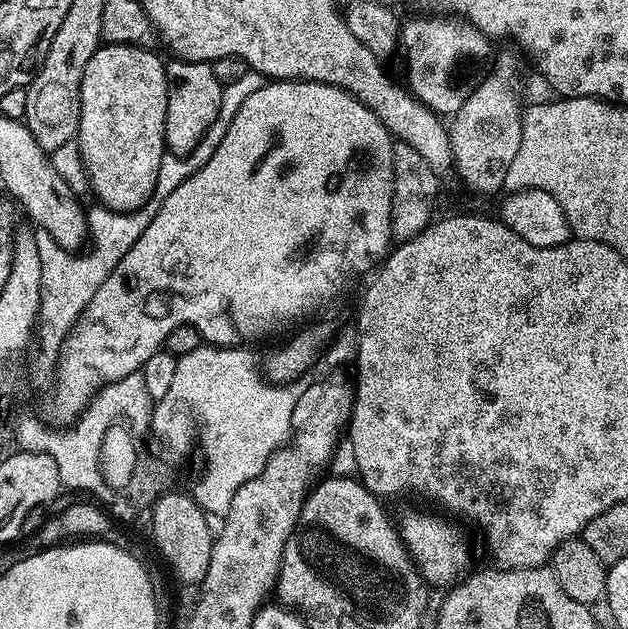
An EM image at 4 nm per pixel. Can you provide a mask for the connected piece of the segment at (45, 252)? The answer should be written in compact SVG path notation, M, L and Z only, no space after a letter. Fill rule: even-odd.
M229 104L229 108L221 107L215 124L211 124L207 128L203 140L199 140L199 144L195 144L195 148L189 154L167 152L161 157L159 176L153 189L152 200L146 202L142 209L126 212L124 210L108 210L106 206L100 204L88 207L87 249L89 248L89 251L86 254L65 249L57 244L46 230L38 229L36 231L39 264L43 264L43 280L41 281L41 317L39 319L39 350L41 346L41 355L36 356L35 366L49 366L49 362L58 361L65 338L73 331L73 326L76 325L77 321L81 319L81 313L87 308L87 304L91 304L91 296L95 296L95 292L99 292L99 284L103 284L103 280L107 280L107 276L111 276L111 272L115 272L115 264L119 264L119 260L123 260L123 256L127 256L127 252L135 244L135 240L139 240L139 236L143 236L143 228L147 228L147 224L153 218L153 213L157 210L157 203L163 201L167 196L171 196L171 192L175 192L175 188L179 188L179 184L183 184L183 180L187 180L187 176L191 176L200 166L207 164L207 160L211 160L211 152L215 152L219 140L223 140L223 136L227 136L227 128L231 128L231 114L235 114L233 104Z

